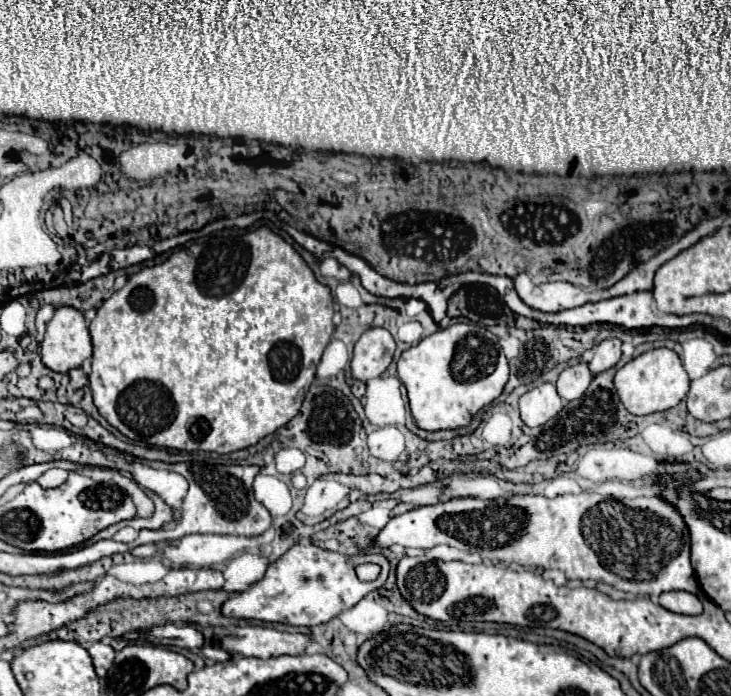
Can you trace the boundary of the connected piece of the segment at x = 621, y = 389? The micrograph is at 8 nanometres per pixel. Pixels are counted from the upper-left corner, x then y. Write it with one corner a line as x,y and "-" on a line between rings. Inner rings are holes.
666,347
650,349
634,357
622,369
618,369
614,377
614,385
620,395
620,401
632,415
650,415
656,411
666,411
676,407
686,397
688,383
690,379
686,377
686,371
682,369
680,357

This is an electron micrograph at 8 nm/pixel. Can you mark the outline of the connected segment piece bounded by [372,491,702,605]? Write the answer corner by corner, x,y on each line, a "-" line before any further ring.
582,491
580,495
558,495
554,499
542,495
512,495
510,499
494,499
494,501
482,501
472,497
450,499
446,503
422,505
402,515
396,515
380,529
376,537
372,537
372,545
376,547
392,547
392,545
420,547
420,549
405,549
404,557
422,557
422,555
427,557
425,551
440,543
456,547
460,552
478,553
481,562
470,565
486,563
498,569
512,569
518,573
522,571
534,573
535,569
544,580
550,581
552,580
546,572
559,570
565,574
568,583
556,587
574,589
583,586
595,589
595,585
600,582
603,583
603,586
599,584
601,592
615,601
650,599
652,603
660,605
658,598
661,593
667,591
688,591
694,595
702,593
694,577
694,569
690,565
688,529
682,517
676,513
676,509
666,501
662,501
660,497
636,497
616,501
612,497

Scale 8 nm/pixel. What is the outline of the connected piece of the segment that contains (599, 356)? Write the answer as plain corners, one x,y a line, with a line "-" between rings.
612,337
612,339
606,339
606,341
602,341
602,343
598,345
598,353
596,353
594,359
590,361
590,371
592,371
592,375
606,371
606,369
614,367
614,365
620,361
620,357
622,357
620,345
622,345
622,341
620,341
620,339
614,339
614,337

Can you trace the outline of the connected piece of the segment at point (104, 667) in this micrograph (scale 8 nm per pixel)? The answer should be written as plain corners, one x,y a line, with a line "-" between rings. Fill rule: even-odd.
96,641
96,643
90,645
88,653
90,653
92,661
94,661
94,667
96,667
98,677
106,677
110,665
114,663
114,649
112,649
108,643

